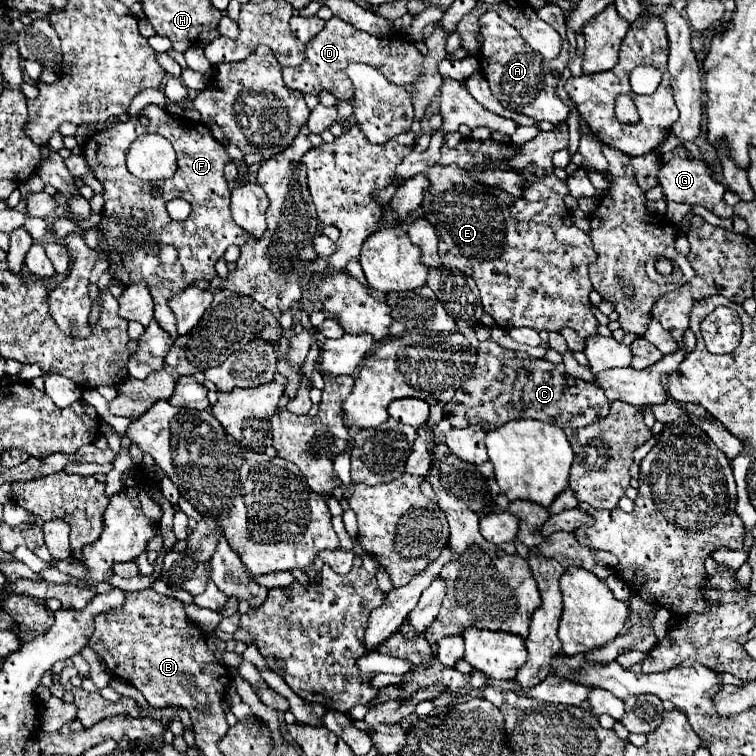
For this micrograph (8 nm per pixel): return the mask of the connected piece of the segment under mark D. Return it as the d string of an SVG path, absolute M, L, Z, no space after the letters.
M336 15L326 21L326 27L322 33L318 33L308 45L306 45L306 59L298 67L284 67L284 85L288 89L300 91L300 93L314 93L318 95L320 89L330 91L334 97L348 101L352 95L352 81L348 75L344 75L346 67L350 63L366 63L376 67L380 73L384 73L390 81L396 85L414 85L422 77L422 65L424 55L416 49L412 41L394 41L390 35L376 39L374 35L356 29L344 19L338 19Z

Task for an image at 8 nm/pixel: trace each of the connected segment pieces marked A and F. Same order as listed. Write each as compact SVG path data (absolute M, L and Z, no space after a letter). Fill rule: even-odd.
M550 5L538 11L538 17L546 21L548 25L560 25L560 37L564 39L562 51L556 59L546 61L546 69L542 65L542 59L522 41L518 31L508 25L504 19L498 17L494 11L486 11L480 15L480 35L482 35L482 51L480 51L480 69L486 81L490 83L492 93L498 97L504 109L516 111L536 119L536 121L550 121L554 125L564 123L568 119L568 107L558 99L556 95L556 83L560 77L560 71L564 69L564 63L568 63L568 41L566 41L566 25L564 25L564 13L558 5Z
M146 105L142 115L148 119L148 125L142 125L138 117L130 117L124 123L118 123L110 129L92 133L84 145L84 157L94 169L96 179L104 185L104 211L102 211L102 233L106 237L104 251L108 253L108 271L116 281L148 281L154 297L154 319L158 325L168 331L174 339L176 321L168 307L168 299L184 291L196 279L212 281L216 277L214 265L224 257L224 251L230 245L244 245L248 233L240 229L230 215L230 187L224 177L224 165L230 161L220 141L216 141L210 129L188 117L174 117L158 105ZM144 133L160 133L166 137L178 155L178 169L170 179L164 181L142 181L132 177L126 169L126 153L130 143ZM160 187L162 197L150 197L150 189ZM170 199L188 199L192 213L186 221L172 221L166 203ZM160 245L174 245L178 249L178 261L174 265L162 265L158 261Z

